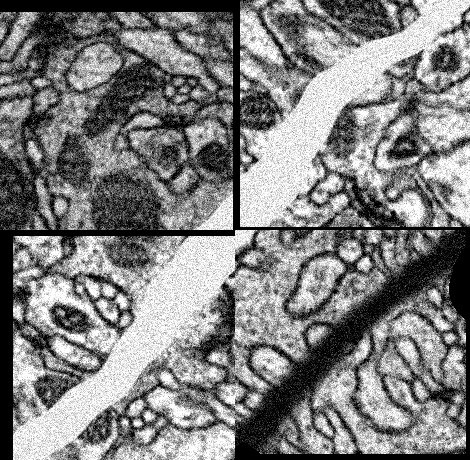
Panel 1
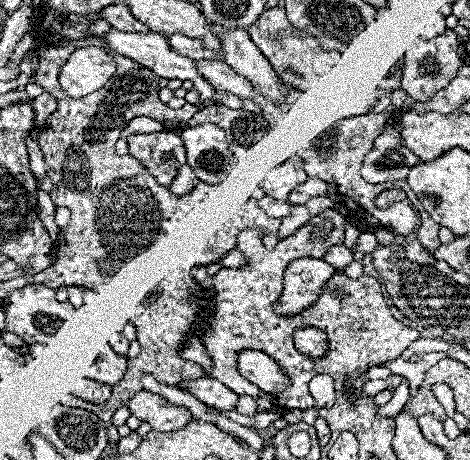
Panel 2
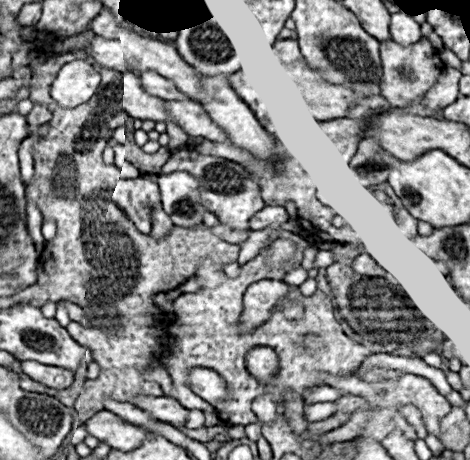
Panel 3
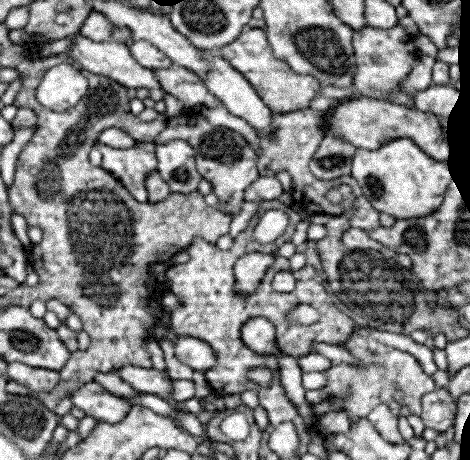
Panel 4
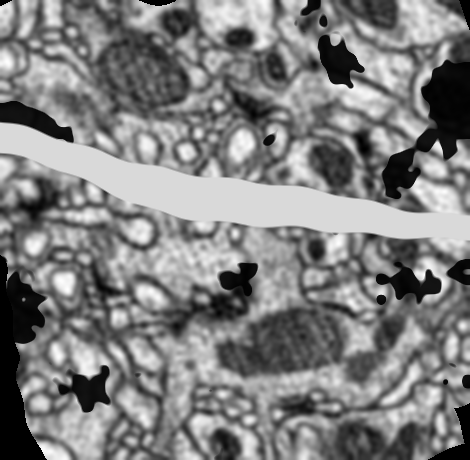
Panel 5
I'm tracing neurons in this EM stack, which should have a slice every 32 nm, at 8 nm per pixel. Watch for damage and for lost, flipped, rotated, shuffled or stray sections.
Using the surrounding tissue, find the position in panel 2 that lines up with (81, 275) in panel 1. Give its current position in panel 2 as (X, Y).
(64, 284)

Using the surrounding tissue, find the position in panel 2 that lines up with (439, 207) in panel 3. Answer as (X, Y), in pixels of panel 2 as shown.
(460, 211)

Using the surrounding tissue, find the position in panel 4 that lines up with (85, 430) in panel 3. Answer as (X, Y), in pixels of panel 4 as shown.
(72, 402)

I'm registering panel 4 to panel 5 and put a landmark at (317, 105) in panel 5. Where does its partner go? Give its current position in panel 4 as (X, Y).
(281, 139)

